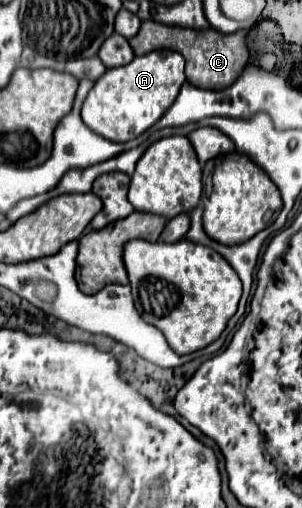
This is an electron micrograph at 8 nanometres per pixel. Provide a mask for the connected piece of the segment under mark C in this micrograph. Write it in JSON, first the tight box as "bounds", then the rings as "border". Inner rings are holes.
{"bounds":[130,21,248,89],"border":[[[142,21],[140,31],[130,39],[130,45],[136,55],[146,55],[156,49],[172,49],[180,51],[186,59],[186,79],[188,83],[202,87],[202,89],[226,89],[236,81],[236,77],[244,71],[248,63],[248,47],[246,47],[246,33],[236,31],[232,35],[218,33],[214,29],[184,29],[184,27],[170,27],[156,21]]]}

